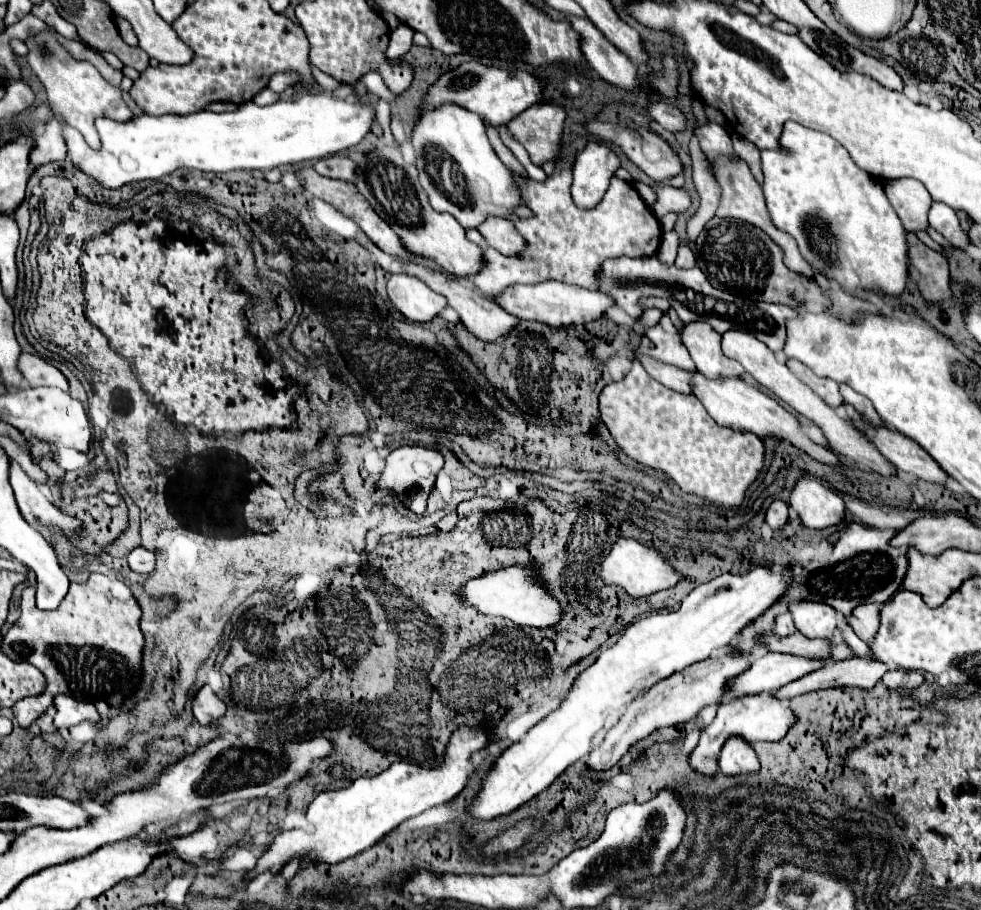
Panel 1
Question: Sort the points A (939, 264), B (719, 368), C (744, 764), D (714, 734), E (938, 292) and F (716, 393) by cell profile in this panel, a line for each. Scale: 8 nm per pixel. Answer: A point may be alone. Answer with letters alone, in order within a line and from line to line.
A E
B
C
D
F

